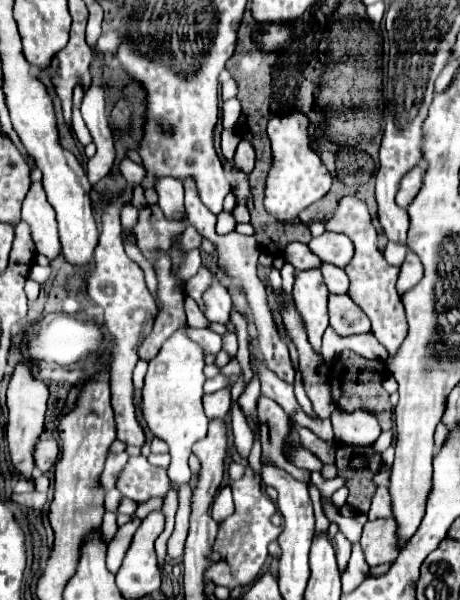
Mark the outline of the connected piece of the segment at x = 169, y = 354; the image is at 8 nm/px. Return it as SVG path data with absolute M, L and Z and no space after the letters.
M184 330L174 332L158 356L148 364L144 388L142 388L142 414L154 432L154 436L164 440L170 446L171 463L167 469L169 478L175 485L167 493L161 511L165 516L165 527L155 541L158 569L161 577L164 575L164 562L166 559L166 542L174 528L175 514L178 508L178 490L181 484L189 483L191 471L188 465L192 454L192 444L202 440L208 434L208 418L202 410L202 386L204 386L204 354L188 340Z

